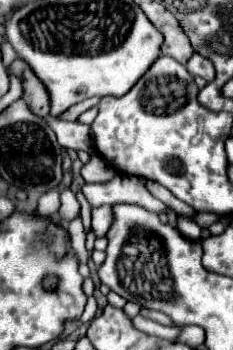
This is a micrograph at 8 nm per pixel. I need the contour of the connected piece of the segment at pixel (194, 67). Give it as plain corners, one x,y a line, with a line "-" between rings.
192,54
192,58
186,62
186,70
192,76
204,78
206,82
212,82
214,80
214,66
212,66
212,62
206,60
206,58
202,58
200,54

